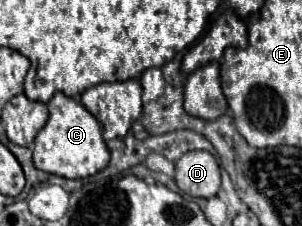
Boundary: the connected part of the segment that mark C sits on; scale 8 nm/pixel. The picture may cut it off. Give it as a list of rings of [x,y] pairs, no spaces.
[[[62,92],[54,94],[48,102],[48,110],[50,118],[34,140],[34,166],[62,178],[86,178],[106,168],[110,152],[102,138],[98,120],[76,98],[64,96]]]

